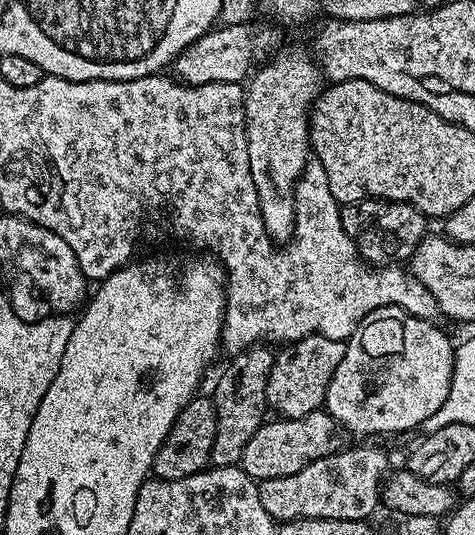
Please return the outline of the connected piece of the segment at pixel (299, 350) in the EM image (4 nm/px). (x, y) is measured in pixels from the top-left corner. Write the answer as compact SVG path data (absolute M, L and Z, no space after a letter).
M318 335L285 343L275 353L275 360L266 382L269 409L277 417L286 420L321 411L325 407L324 399L328 393L330 378L334 378L334 370L338 370L347 349L345 341Z

